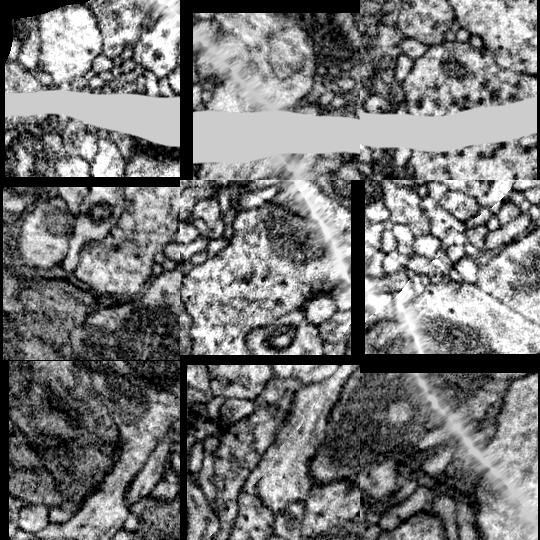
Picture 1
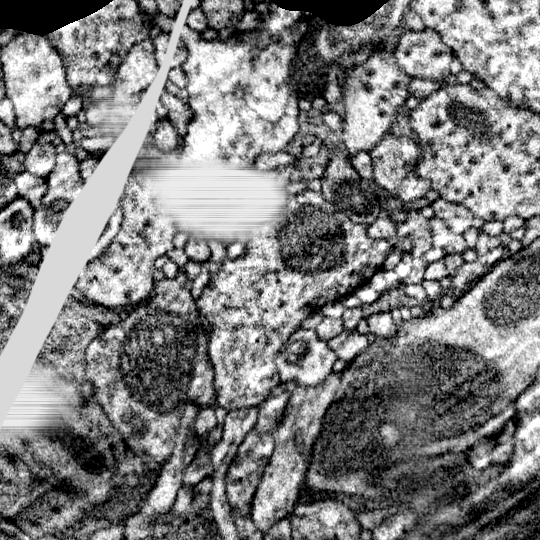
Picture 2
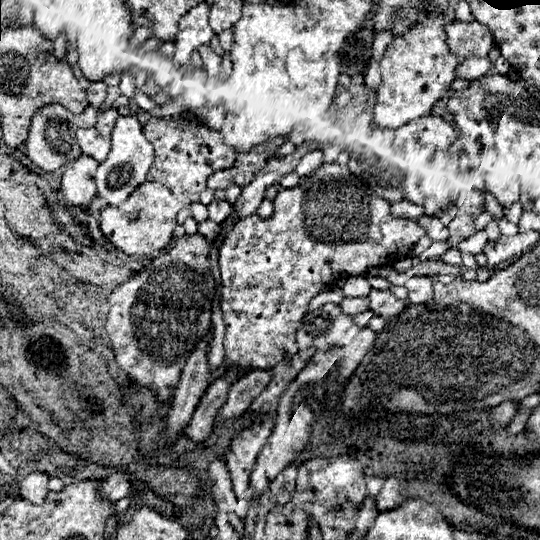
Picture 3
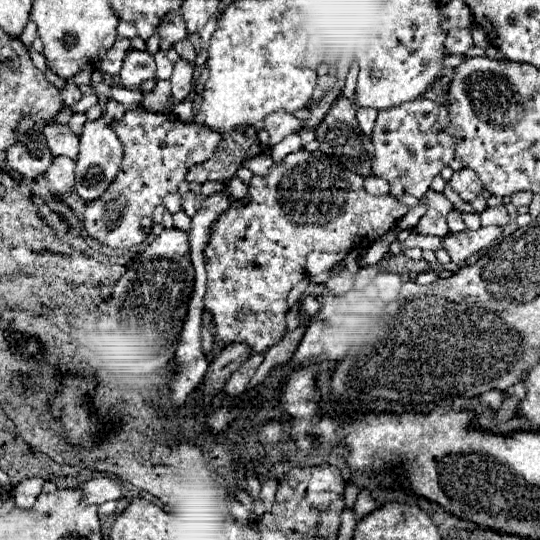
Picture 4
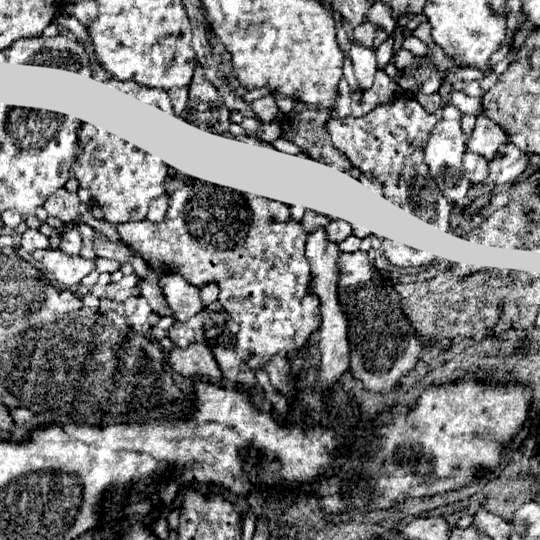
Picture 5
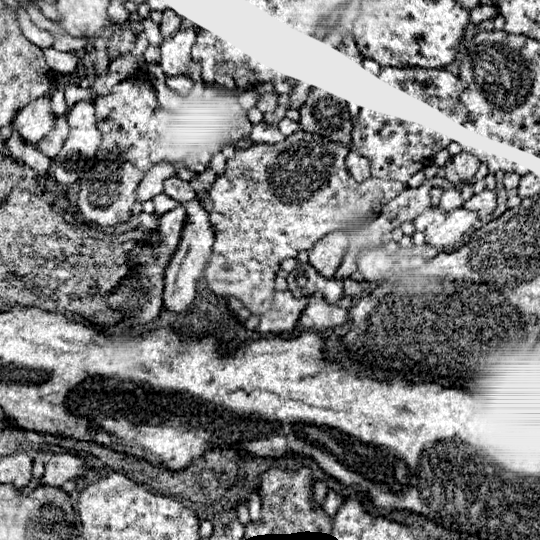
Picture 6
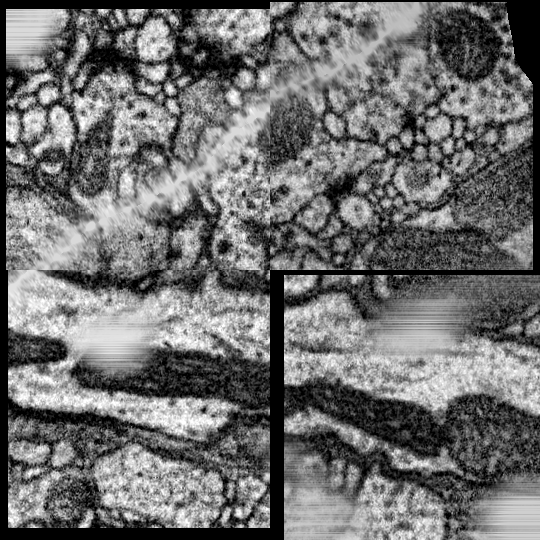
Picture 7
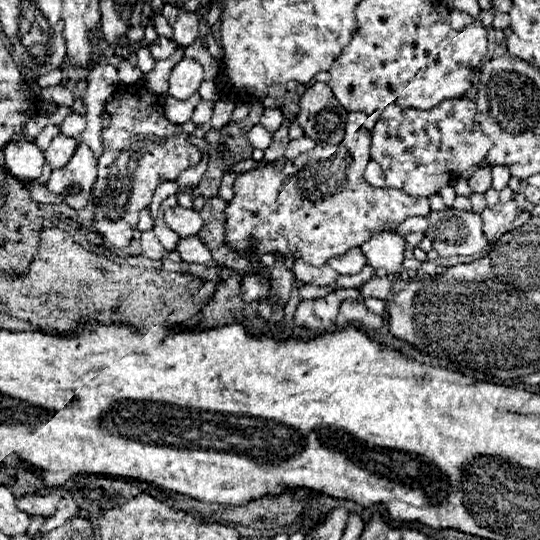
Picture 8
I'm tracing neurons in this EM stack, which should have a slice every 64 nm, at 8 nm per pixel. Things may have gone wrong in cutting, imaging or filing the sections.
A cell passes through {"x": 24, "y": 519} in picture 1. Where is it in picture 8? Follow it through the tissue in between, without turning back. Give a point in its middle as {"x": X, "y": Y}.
{"x": 36, "y": 505}

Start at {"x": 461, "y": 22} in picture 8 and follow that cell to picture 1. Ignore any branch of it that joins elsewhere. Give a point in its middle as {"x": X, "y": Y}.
{"x": 415, "y": 49}

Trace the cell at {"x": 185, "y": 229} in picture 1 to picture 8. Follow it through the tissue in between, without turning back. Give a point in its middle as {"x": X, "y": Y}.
{"x": 186, "y": 223}

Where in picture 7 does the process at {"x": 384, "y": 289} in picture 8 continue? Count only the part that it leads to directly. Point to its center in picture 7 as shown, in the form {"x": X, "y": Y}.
{"x": 344, "y": 243}

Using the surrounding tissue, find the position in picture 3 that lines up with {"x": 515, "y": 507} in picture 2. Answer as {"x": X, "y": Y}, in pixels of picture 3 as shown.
{"x": 516, "y": 479}

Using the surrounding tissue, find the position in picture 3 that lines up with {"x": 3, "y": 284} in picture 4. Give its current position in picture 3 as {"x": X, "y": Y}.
{"x": 21, "y": 280}

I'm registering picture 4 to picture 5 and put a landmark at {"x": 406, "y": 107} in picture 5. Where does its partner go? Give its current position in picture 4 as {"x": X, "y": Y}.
{"x": 137, "y": 114}

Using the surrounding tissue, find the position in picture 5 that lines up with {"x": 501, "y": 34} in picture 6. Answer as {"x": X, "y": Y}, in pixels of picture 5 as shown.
{"x": 46, "y": 40}

